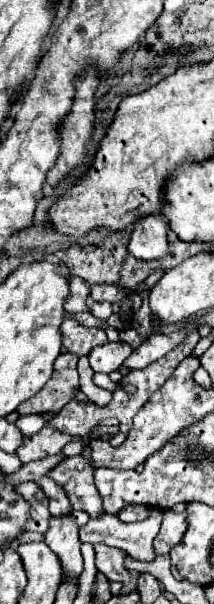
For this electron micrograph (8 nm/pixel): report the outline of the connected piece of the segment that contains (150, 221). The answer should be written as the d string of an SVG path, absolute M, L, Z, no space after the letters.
M146 215L132 225L128 253L142 261L154 261L168 253L166 223L158 215Z

